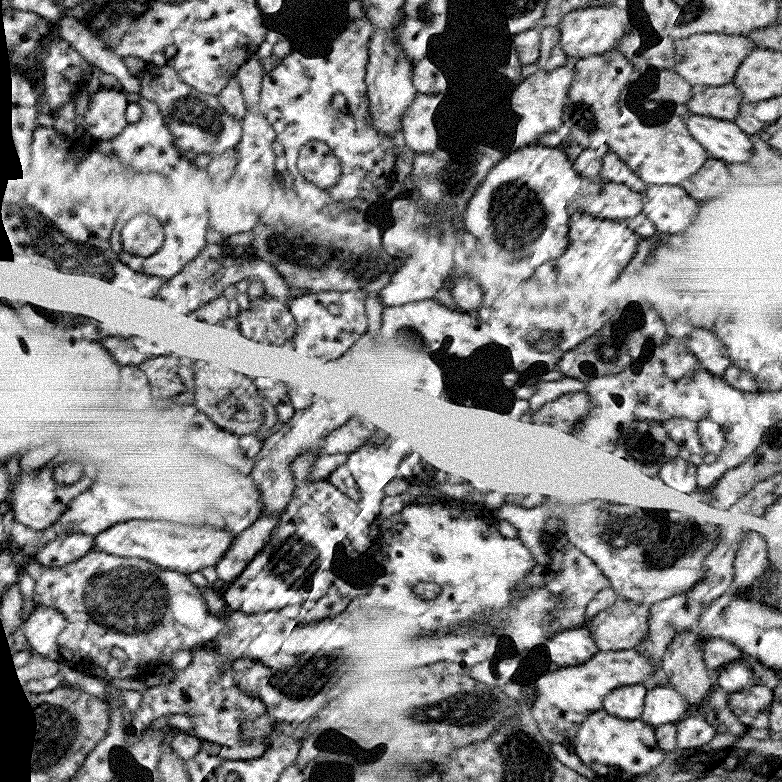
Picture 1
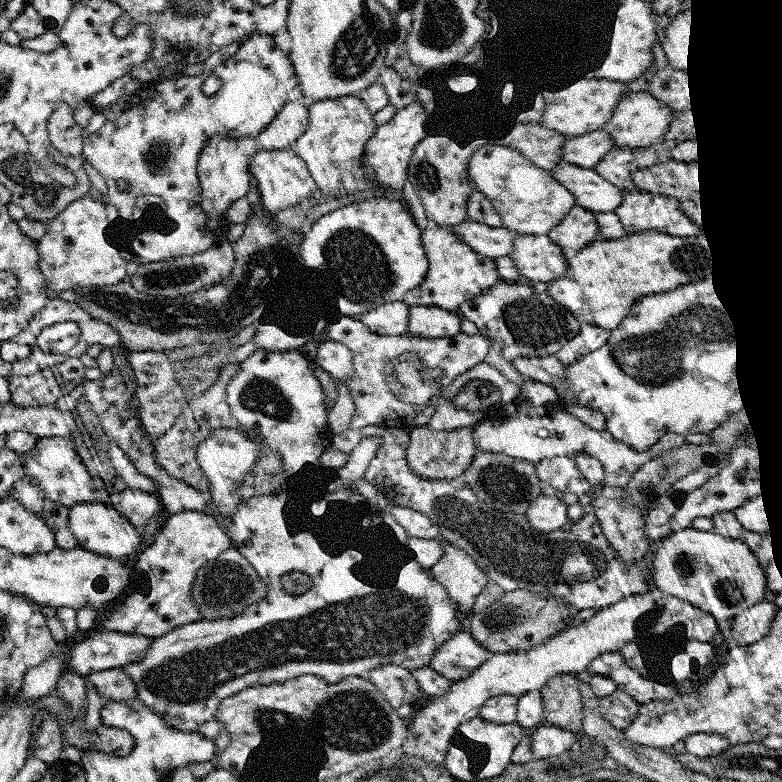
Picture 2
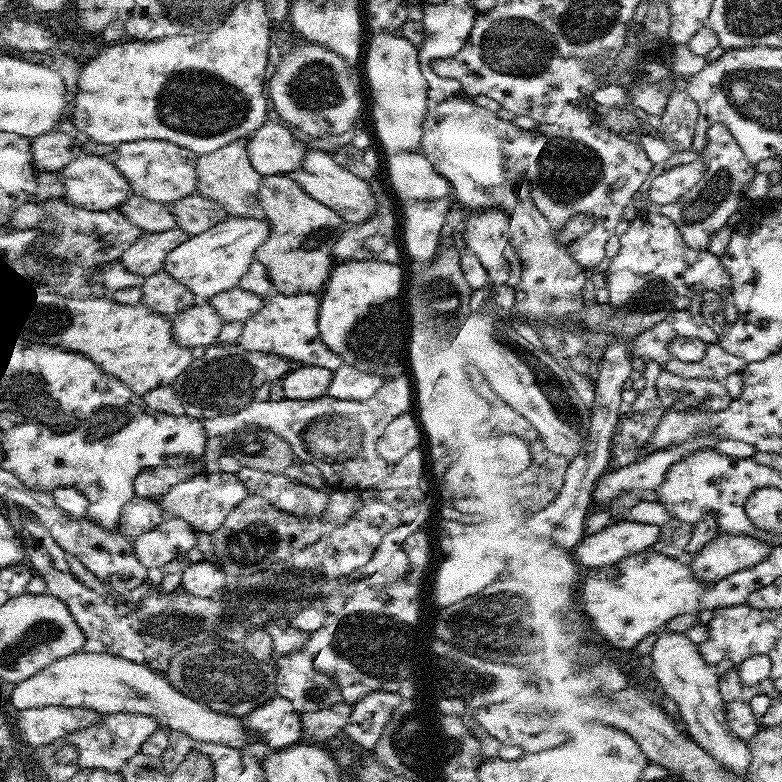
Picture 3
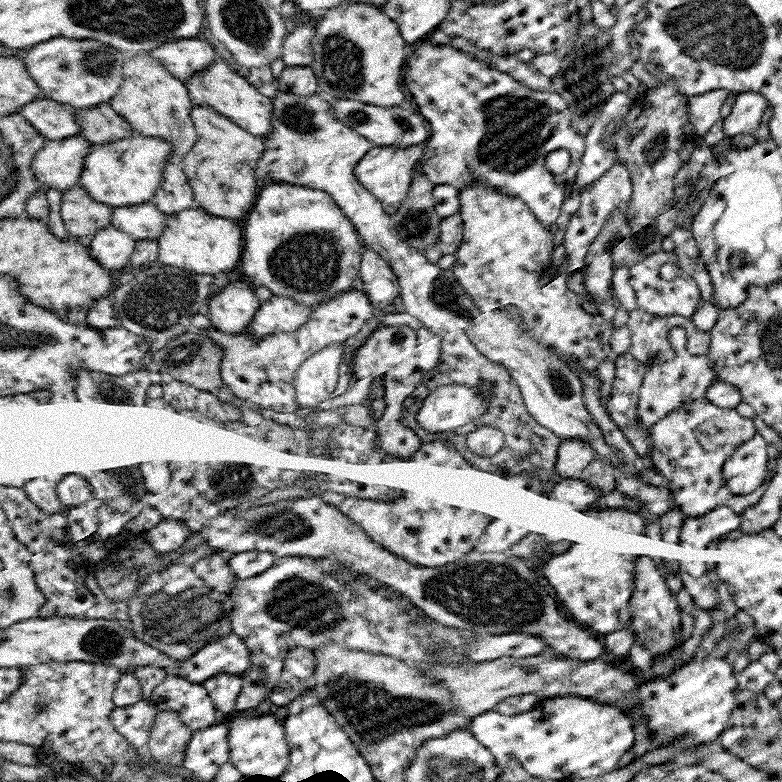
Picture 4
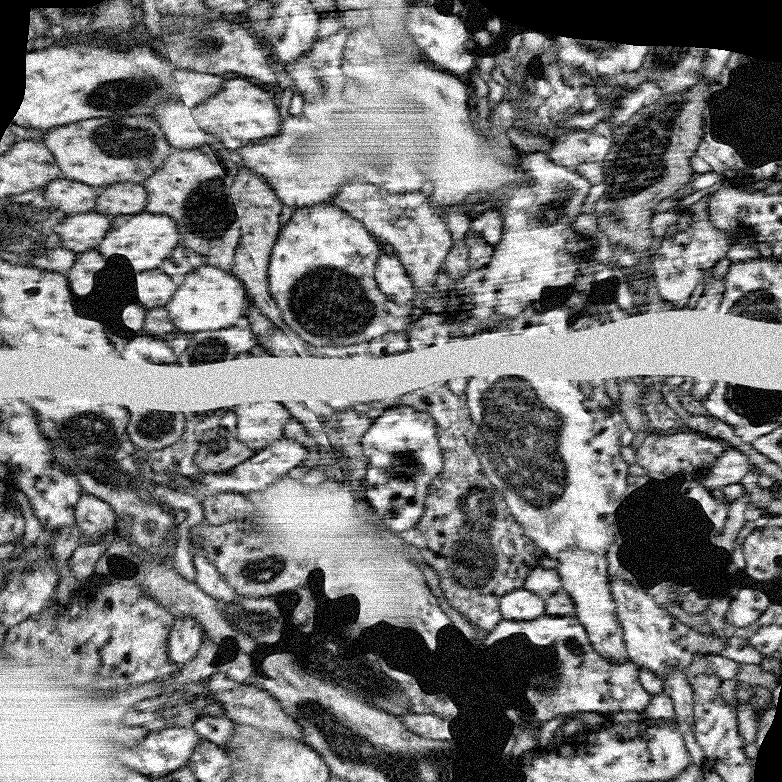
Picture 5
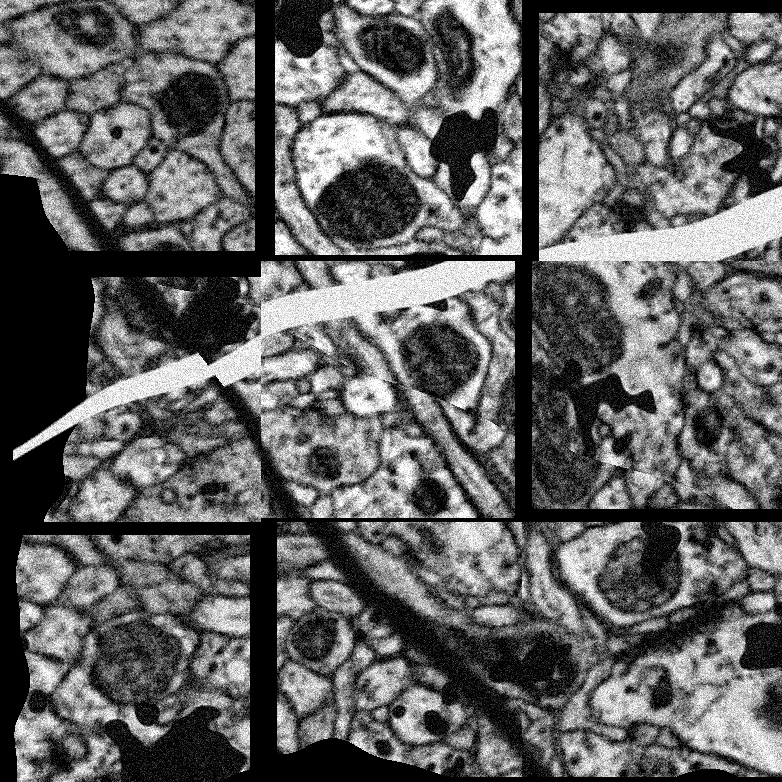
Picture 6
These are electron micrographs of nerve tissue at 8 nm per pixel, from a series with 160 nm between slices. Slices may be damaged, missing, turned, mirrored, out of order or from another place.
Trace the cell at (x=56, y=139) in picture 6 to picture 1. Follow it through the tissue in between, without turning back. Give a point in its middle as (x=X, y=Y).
(x=721, y=142)

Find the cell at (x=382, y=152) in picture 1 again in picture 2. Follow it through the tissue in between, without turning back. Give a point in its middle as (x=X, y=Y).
(x=155, y=147)

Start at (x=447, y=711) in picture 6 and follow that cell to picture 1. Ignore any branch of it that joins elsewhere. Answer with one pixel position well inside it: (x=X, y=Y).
(x=616, y=748)

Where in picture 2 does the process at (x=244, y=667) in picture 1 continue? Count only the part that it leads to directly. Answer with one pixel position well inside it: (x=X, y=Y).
(x=115, y=685)

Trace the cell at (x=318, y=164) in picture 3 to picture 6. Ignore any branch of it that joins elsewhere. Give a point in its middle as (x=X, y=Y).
(x=207, y=28)

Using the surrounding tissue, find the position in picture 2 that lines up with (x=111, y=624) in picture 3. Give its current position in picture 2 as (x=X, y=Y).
(x=633, y=562)

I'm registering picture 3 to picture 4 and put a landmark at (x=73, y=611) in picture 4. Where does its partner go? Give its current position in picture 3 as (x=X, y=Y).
(x=108, y=651)

